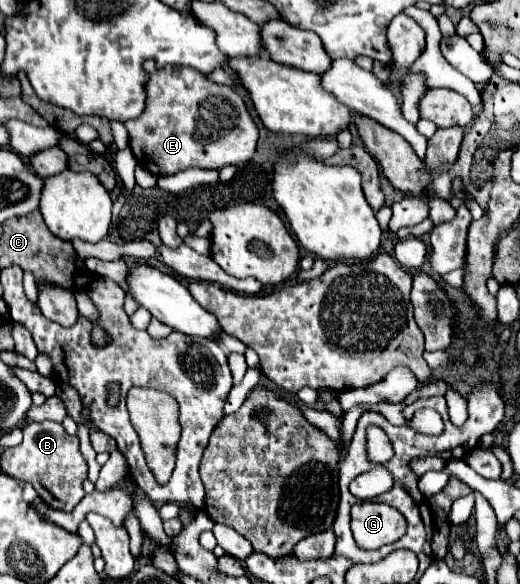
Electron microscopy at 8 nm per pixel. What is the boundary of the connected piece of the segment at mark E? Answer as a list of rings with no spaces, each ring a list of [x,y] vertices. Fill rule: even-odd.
[[[165,67],[165,71],[155,71],[147,83],[147,107],[141,117],[125,121],[129,131],[129,147],[135,159],[153,175],[173,175],[189,167],[199,169],[223,169],[227,165],[247,163],[259,139],[257,125],[253,123],[245,101],[227,85],[217,85],[209,81],[203,73],[191,67]]]

